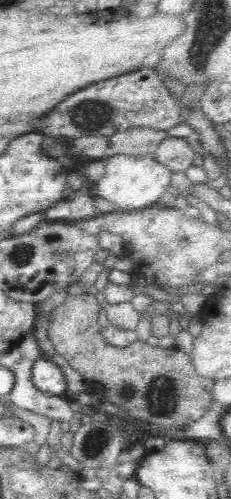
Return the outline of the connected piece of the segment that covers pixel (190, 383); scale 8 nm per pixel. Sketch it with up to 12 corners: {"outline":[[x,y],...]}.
{"outline":[[67,297],[48,339],[88,391],[180,435],[215,380],[191,356],[98,326],[99,297]]}

